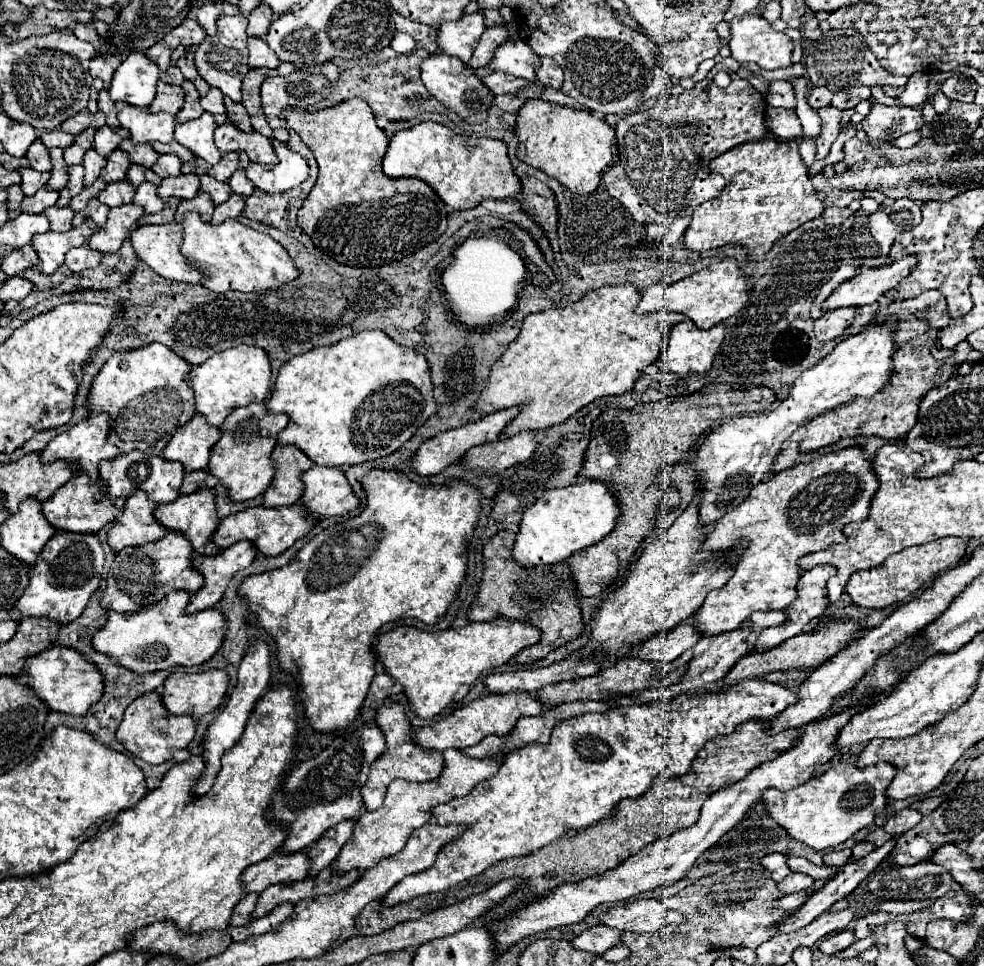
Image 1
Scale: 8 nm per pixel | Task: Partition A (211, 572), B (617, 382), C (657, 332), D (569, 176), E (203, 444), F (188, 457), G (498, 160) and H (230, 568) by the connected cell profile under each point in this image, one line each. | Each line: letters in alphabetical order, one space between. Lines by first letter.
A H
B C
D
E F
G

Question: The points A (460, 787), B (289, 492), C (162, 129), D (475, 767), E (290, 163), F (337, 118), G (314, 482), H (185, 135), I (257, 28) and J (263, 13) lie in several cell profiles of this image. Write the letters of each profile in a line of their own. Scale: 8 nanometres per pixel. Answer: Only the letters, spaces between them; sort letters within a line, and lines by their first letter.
A D
B
C
E
F
G
H
I J

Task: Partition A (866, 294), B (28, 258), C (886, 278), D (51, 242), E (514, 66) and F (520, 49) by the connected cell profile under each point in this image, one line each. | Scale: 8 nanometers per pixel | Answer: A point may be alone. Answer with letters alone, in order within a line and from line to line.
A C
B
D
E F

